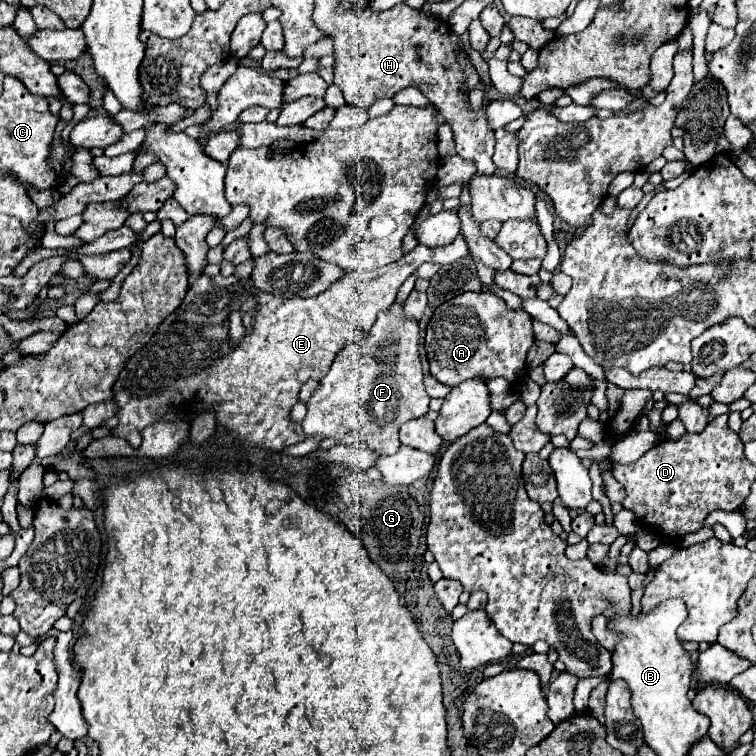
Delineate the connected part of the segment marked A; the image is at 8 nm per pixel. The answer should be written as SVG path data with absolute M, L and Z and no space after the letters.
M464 292L434 310L426 330L426 352L430 374L446 384L456 386L470 378L490 382L492 378L506 378L518 386L526 372L526 354L534 344L532 318L524 310L512 310L496 294Z

